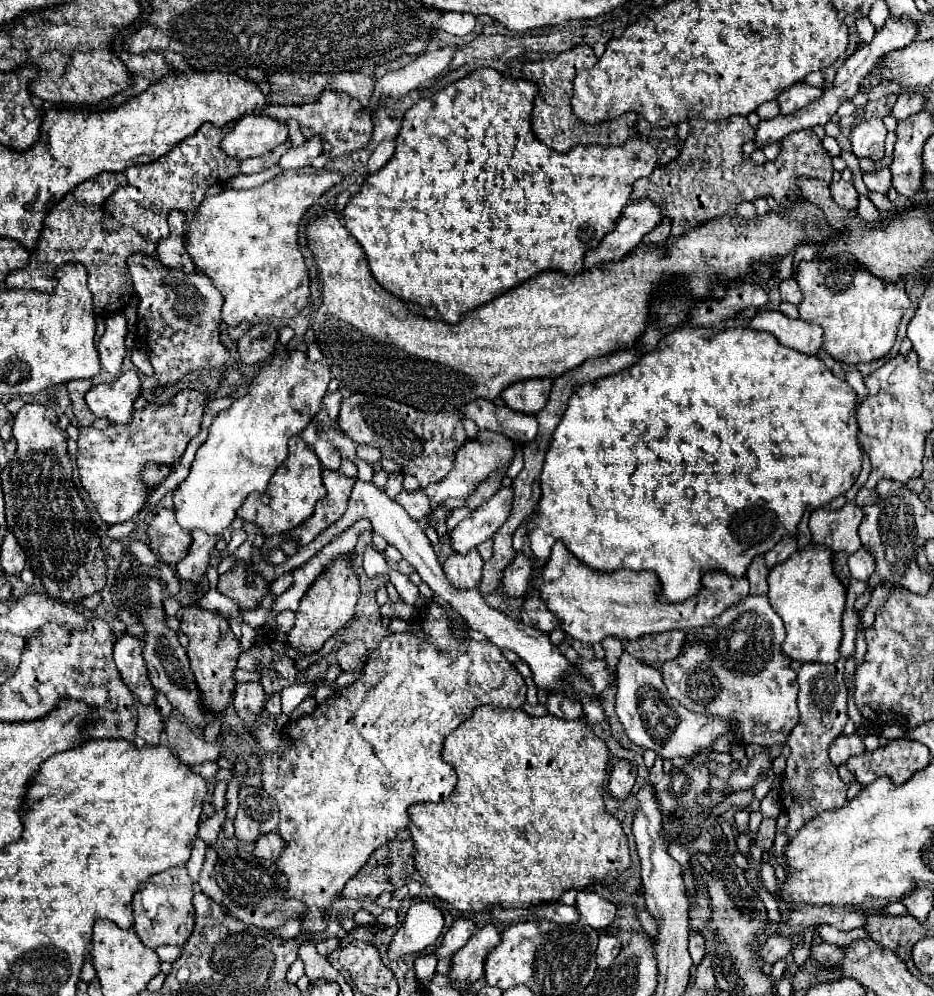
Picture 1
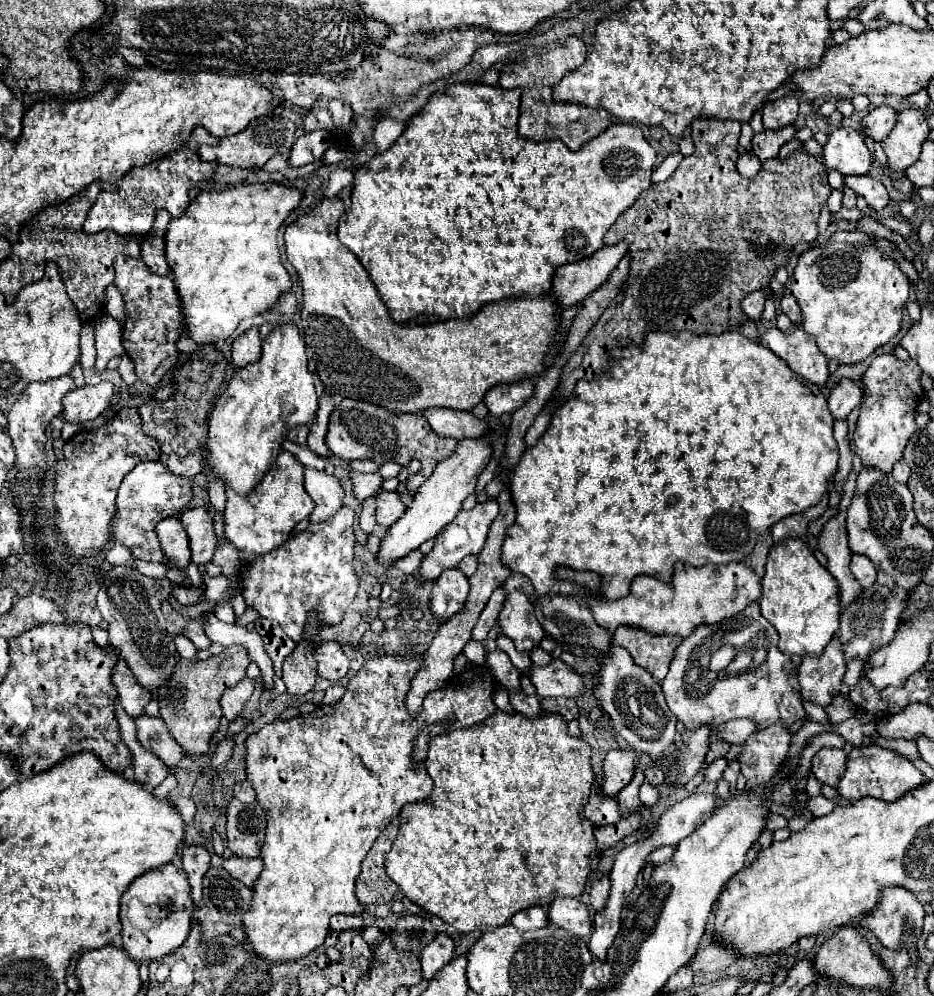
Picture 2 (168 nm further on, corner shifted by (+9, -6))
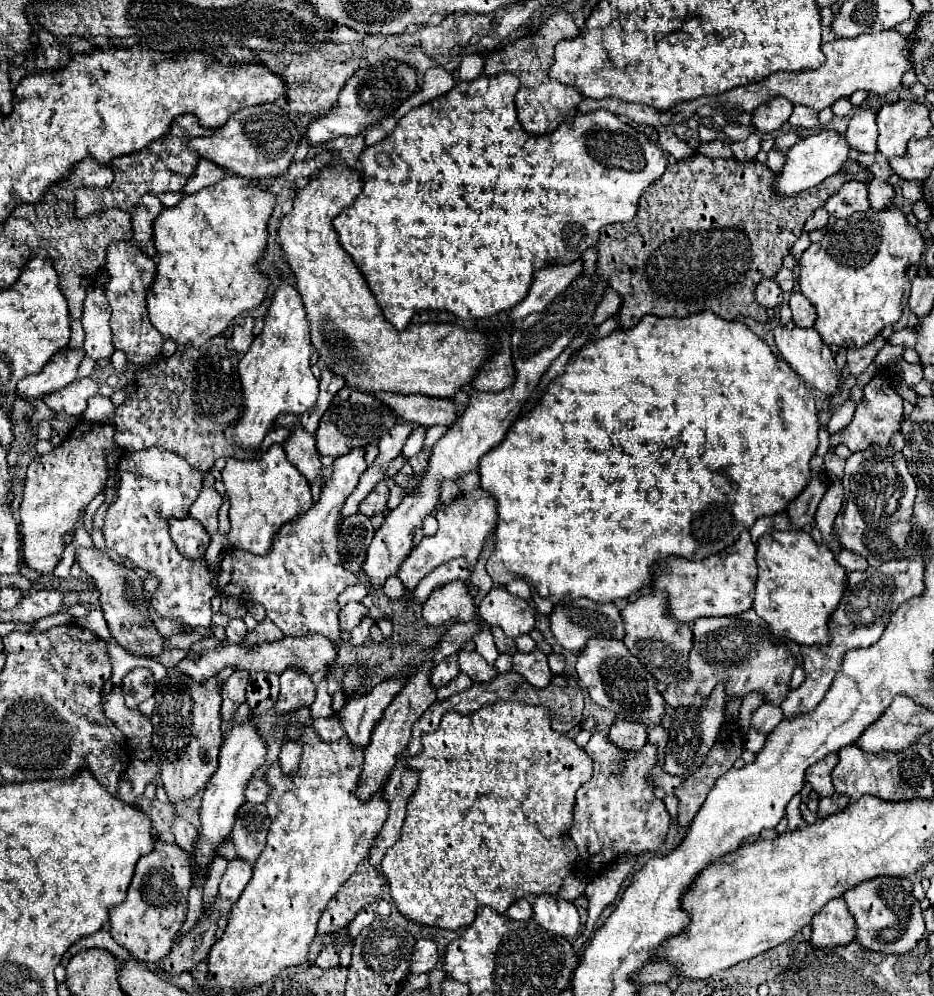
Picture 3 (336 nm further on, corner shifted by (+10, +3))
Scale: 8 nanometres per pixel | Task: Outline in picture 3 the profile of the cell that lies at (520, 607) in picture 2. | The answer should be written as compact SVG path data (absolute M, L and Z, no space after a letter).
M493 588L479 602L477 612L489 626L501 626L509 638L529 634L535 626L531 606L525 600L509 594L505 588Z

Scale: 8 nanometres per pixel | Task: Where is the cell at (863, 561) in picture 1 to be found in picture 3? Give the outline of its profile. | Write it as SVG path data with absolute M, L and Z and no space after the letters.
M841 550L837 556L837 562L847 570L847 572L853 572L853 570L865 570L867 568L867 560L863 556L857 556L857 554L851 554L847 550Z

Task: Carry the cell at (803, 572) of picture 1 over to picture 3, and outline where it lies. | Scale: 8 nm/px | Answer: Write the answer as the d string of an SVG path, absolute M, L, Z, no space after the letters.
M775 530L759 538L757 566L759 566L759 576L755 582L753 610L757 612L757 616L765 620L771 634L775 638L785 638L785 640L791 640L795 644L805 644L805 646L831 642L827 622L835 606L839 604L839 598L843 596L843 586L847 586L847 572L843 566L837 564L831 548L827 544L817 544L803 530L787 530L787 532Z

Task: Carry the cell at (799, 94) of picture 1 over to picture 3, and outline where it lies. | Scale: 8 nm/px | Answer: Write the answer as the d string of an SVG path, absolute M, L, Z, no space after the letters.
M773 98L771 102L765 102L763 106L759 106L759 110L753 112L751 124L759 132L769 134L779 130L789 120L791 112L793 112L793 104L787 102L787 98Z

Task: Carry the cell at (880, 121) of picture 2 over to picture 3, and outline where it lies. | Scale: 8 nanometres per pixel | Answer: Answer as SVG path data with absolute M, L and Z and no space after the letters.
M857 110L857 114L851 118L845 140L853 150L859 150L863 154L877 152L877 124L875 124L875 112L873 110Z

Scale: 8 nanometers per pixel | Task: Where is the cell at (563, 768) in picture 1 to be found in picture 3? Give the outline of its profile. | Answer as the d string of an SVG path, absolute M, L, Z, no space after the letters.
M497 702L493 706L483 706L471 716L463 716L455 710L443 714L441 724L435 732L423 734L423 750L415 758L407 758L407 766L411 766L419 774L419 784L407 802L407 816L403 824L403 834L397 844L393 844L381 862L381 870L391 886L391 900L397 910L419 926L429 928L447 928L459 930L469 926L475 918L475 910L479 906L489 906L495 912L505 912L515 900L525 898L527 894L557 894L561 888L563 878L571 872L571 862L577 860L577 848L567 836L567 828L573 822L573 806L575 806L575 792L583 782L591 778L593 766L591 758L567 736L551 730L547 708L541 706L523 706L513 702Z

